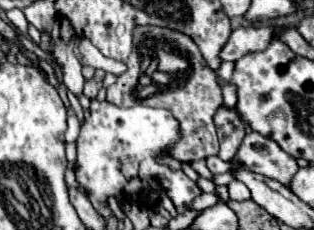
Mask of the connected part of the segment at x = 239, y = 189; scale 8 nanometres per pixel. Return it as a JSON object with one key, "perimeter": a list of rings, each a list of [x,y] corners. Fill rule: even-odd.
{"perimeter":[[[230,182],[228,192],[231,200],[244,201],[251,198],[249,189],[242,182]]]}

